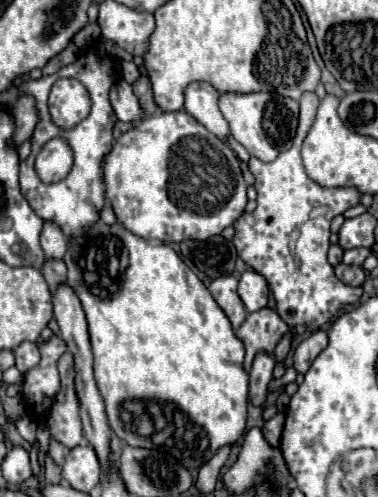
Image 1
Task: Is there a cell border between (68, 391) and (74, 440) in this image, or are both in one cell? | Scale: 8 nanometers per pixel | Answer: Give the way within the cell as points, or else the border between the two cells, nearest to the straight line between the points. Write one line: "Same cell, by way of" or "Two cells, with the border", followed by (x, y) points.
Same cell, by way of (73, 416)

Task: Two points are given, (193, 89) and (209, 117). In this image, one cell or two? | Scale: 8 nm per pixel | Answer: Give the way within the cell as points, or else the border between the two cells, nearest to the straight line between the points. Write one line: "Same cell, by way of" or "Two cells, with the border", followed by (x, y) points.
Same cell, by way of (201, 112)

